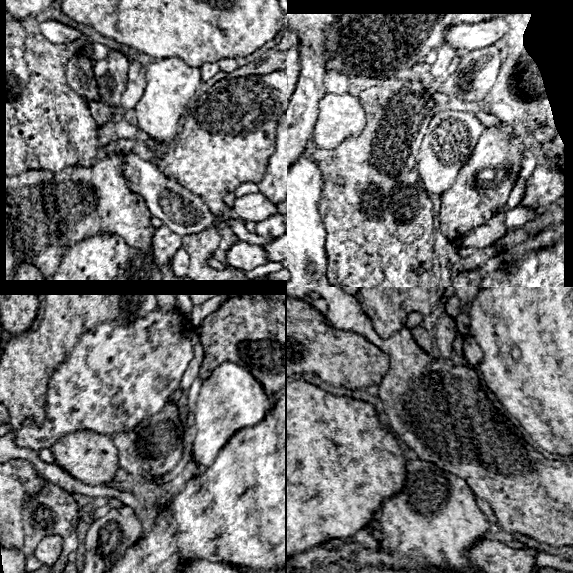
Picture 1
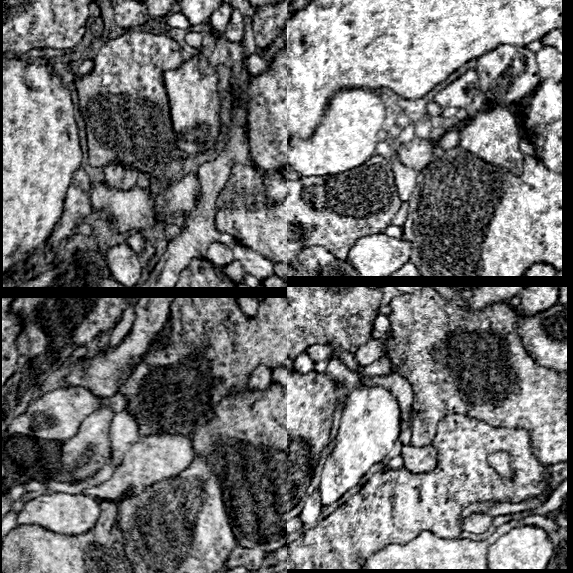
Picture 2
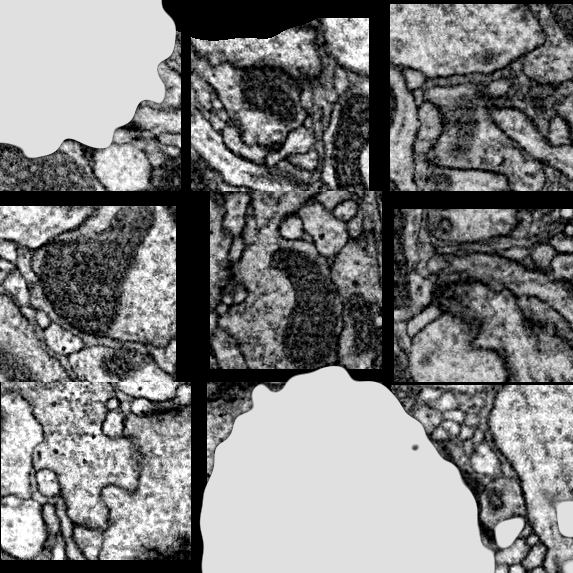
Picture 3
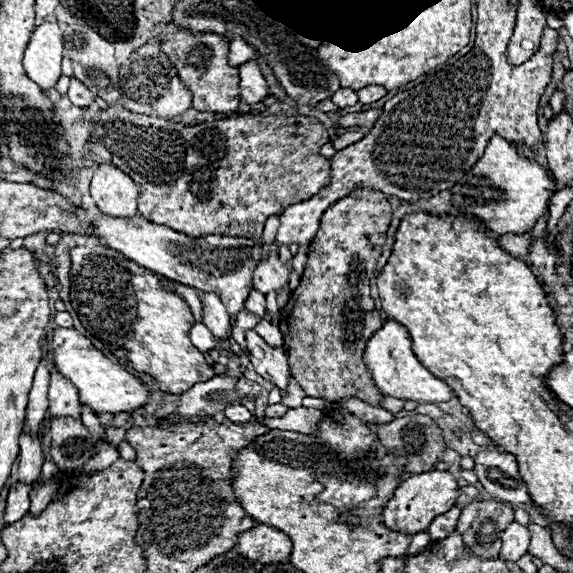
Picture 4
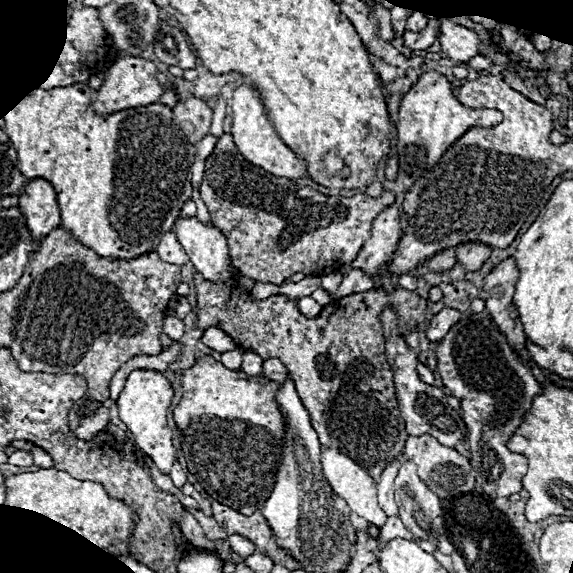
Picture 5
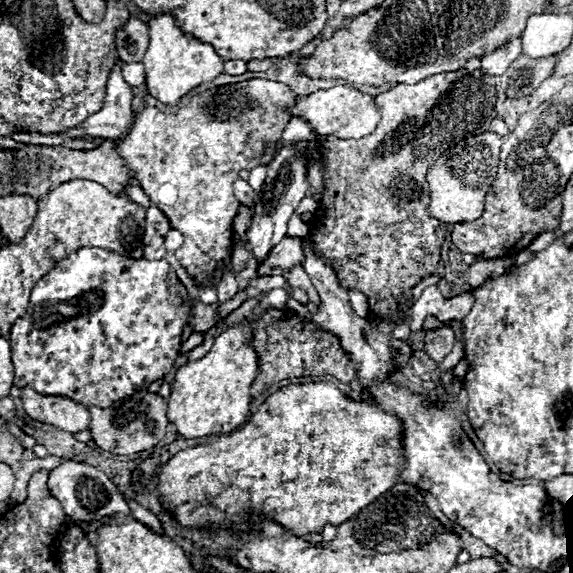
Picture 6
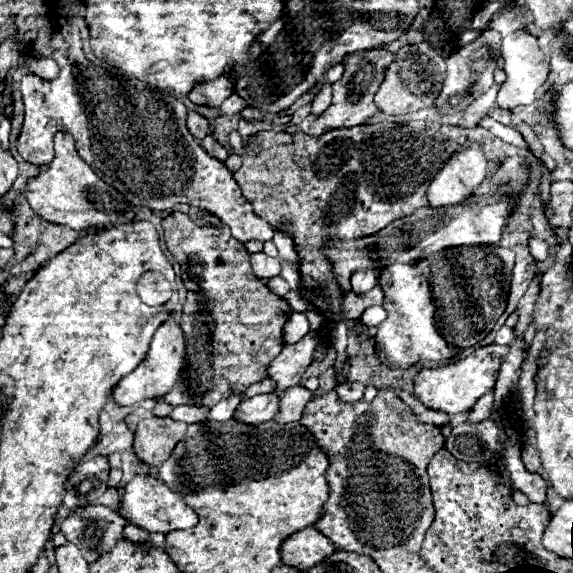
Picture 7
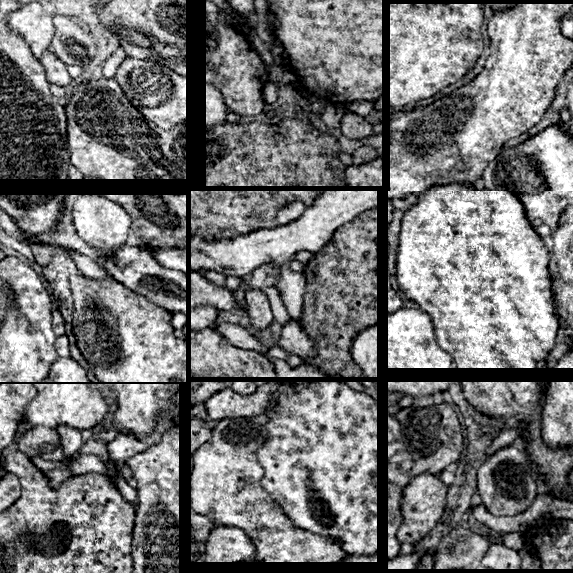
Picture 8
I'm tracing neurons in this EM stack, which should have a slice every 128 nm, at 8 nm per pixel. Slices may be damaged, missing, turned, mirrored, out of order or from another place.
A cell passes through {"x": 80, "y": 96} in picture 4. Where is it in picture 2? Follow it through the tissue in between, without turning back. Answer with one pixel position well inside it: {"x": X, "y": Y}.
{"x": 124, "y": 430}

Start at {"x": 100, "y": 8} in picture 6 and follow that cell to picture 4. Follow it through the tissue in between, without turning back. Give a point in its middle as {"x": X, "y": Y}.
{"x": 18, "y": 502}

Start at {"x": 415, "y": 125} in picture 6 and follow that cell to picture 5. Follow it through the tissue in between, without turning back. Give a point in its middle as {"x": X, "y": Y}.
{"x": 335, "y": 363}

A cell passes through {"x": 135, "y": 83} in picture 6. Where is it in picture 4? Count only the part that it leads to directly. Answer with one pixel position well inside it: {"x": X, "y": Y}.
{"x": 63, "y": 398}

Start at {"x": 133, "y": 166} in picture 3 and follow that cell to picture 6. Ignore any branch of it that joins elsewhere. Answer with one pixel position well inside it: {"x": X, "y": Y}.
{"x": 343, "y": 113}

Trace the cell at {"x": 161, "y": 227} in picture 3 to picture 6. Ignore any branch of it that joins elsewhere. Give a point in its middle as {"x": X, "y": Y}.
{"x": 198, "y": 152}

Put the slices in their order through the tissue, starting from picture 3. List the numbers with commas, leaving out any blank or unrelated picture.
3, 2, 5, 7, 4, 1, 8, 6

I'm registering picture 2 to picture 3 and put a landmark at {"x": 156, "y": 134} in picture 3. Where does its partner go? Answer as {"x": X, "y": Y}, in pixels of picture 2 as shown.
{"x": 113, "y": 415}

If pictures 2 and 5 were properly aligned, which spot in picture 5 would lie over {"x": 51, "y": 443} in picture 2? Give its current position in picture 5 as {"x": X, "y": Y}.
{"x": 443, "y": 497}

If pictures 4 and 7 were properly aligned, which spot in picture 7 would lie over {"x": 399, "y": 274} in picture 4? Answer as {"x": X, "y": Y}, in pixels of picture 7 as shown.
{"x": 158, "y": 278}

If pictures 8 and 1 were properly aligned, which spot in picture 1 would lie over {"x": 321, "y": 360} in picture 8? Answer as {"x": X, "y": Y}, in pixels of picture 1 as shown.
{"x": 217, "y": 328}

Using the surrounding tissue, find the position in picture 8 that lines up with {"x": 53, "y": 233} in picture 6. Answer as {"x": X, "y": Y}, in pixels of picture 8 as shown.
{"x": 234, "y": 509}

